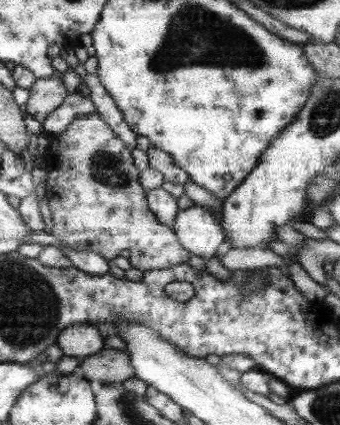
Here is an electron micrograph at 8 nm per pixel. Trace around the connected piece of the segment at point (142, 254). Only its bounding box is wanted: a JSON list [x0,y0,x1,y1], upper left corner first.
[45,112,192,273]

